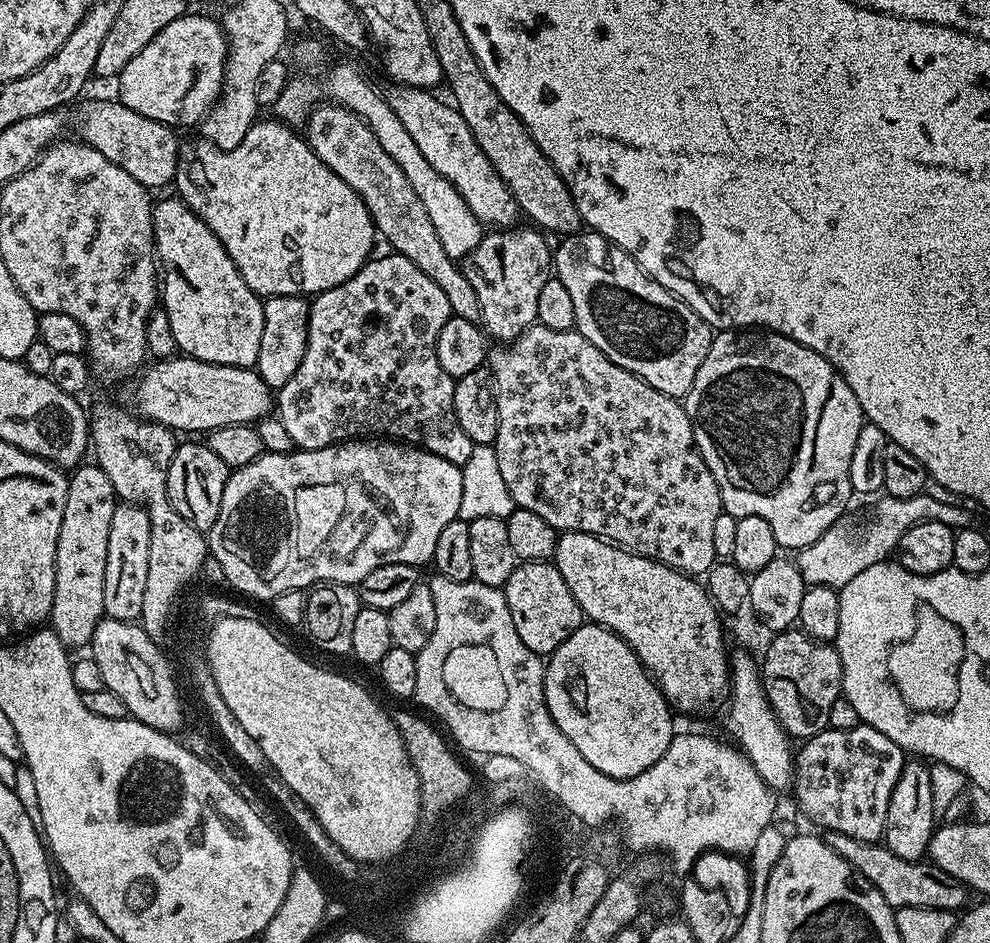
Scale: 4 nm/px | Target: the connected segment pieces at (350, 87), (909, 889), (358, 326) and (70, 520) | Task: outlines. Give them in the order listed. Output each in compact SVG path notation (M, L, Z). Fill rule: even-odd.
M348 64L338 65L329 74L328 92L335 103L344 105L352 112L357 112L368 123L370 130L374 130L378 142L382 142L382 150L386 150L386 154L390 154L390 158L398 162L402 174L406 174L406 178L414 186L414 194L422 198L426 206L426 214L430 214L430 222L434 222L434 230L438 230L438 238L442 238L442 246L446 246L446 254L450 254L450 258L454 261L471 256L482 235L480 221L472 213L470 206L466 206L462 194L458 194L458 190L454 190L450 181L442 178L442 174L438 174L438 170L434 170L434 166L430 166L430 162L422 158L422 150L418 150L414 138L406 134L406 126L398 122L398 114L390 110L387 99L381 93L379 96L360 77L359 70L351 68Z
M825 831L822 838L830 846L830 850L834 850L834 854L841 856L858 875L865 876L894 910L918 906L956 912L969 903L970 892L963 882L957 876L946 874L946 870L934 863L898 858L898 854L885 848L883 843L862 842L858 838L850 838L850 834Z
M399 254L377 255L370 258L346 282L334 286L325 292L316 293L308 309L308 345L306 354L290 382L278 389L274 400L274 408L280 417L282 426L286 426L286 434L290 434L293 445L297 449L309 452L325 448L331 444L339 444L346 440L357 438L391 438L396 442L411 444L417 448L425 448L427 452L446 458L446 462L454 462L463 466L466 458L470 458L474 447L472 440L466 438L466 430L458 426L458 414L454 414L454 386L456 380L446 370L442 370L442 362L438 362L438 334L442 334L442 326L454 313L450 306L450 298L442 294L442 286L434 282L434 278L426 278L410 258Z
M84 462L68 476L68 493L66 494L66 510L62 514L62 530L58 534L58 550L56 551L56 581L54 582L54 602L50 627L58 634L58 638L69 649L75 650L91 645L92 635L101 620L105 619L103 592L106 590L106 550L110 538L110 518L114 518L114 510L118 497L110 478L106 478L106 470L102 470L95 462Z

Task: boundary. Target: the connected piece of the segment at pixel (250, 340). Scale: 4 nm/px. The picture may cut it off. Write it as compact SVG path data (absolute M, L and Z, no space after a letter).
M179 198L157 199L152 210L152 223L156 229L154 251L158 261L158 284L162 289L162 309L170 320L177 349L193 360L255 369L258 346L262 346L264 300L246 286L238 266L234 266L230 254L226 254L226 246L218 242L214 230L210 230L210 226L206 226L206 222L202 222L202 218Z

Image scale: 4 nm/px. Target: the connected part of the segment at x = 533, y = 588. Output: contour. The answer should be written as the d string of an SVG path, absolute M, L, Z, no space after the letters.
M543 560L517 563L514 574L510 574L502 591L506 606L510 606L510 618L514 618L514 630L518 630L518 638L522 638L522 642L526 642L526 646L530 646L530 650L534 650L542 658L551 656L554 650L558 650L558 646L562 646L562 642L566 642L566 638L570 638L570 634L574 634L574 630L585 623L584 611L578 606L570 586L566 586L566 578L562 578L555 563Z

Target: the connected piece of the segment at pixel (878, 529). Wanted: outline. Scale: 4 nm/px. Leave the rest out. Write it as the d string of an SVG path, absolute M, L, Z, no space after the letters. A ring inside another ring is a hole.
M887 494L881 495L872 513L865 518L864 524L855 524L849 518L841 518L835 526L826 530L818 542L810 542L810 546L799 549L795 553L794 563L801 572L805 585L830 586L837 590L844 588L846 582L851 582L862 570L874 566L878 562L889 559L899 549L902 542L902 534L910 530L923 520L942 522L953 530L958 528L973 527L974 520L964 508L959 508L951 499L939 500L936 496L921 494L914 498L894 498Z

